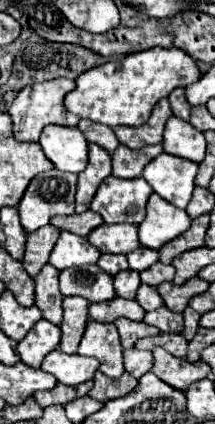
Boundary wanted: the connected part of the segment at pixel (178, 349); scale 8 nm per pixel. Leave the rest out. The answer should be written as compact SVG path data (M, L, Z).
M159 333L157 337L145 337L135 343L137 349L153 349L153 347L163 347L175 357L185 357L187 355L187 341L179 333Z

